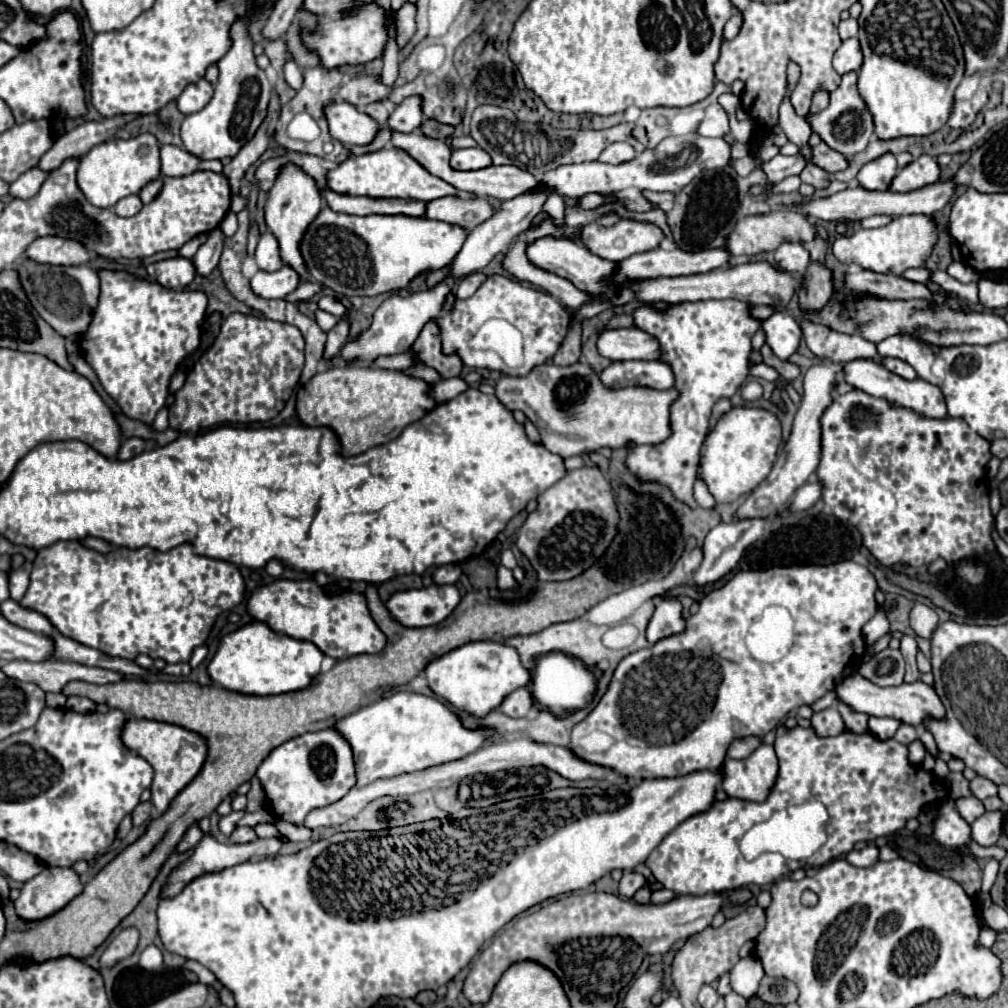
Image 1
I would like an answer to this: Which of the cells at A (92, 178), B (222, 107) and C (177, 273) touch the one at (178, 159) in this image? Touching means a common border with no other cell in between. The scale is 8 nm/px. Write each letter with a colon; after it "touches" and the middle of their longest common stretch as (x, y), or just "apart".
A: touches (160, 160)
B: touches (198, 156)
C: apart

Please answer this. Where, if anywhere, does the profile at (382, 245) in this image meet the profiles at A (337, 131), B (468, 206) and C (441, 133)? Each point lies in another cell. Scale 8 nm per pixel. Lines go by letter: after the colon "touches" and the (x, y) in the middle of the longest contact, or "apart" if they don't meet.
A: apart
B: touches (448, 222)
C: apart

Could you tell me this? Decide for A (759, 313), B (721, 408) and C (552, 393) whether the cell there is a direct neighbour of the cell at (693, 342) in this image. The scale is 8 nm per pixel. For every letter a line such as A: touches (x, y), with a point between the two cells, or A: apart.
A: touches (752, 316)
B: touches (714, 405)
C: touches (670, 422)

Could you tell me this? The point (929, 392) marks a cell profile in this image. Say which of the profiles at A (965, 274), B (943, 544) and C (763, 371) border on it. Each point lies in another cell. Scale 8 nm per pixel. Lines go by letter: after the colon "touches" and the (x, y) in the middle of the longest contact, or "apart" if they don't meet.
A: apart
B: touches (899, 406)
C: apart

